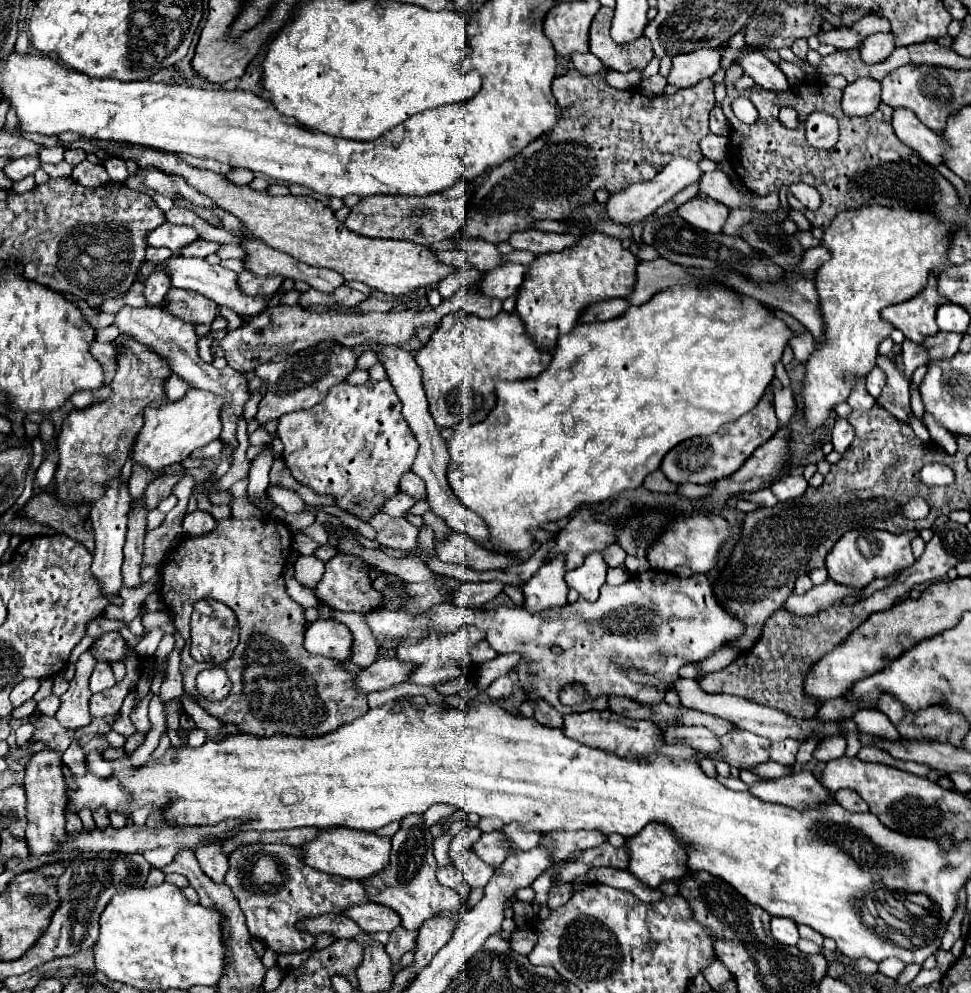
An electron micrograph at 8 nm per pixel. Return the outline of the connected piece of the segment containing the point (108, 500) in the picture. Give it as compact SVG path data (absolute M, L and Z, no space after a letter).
M112 479L108 483L108 489L100 501L96 501L90 509L90 521L94 525L94 561L92 561L92 575L98 579L102 587L102 595L112 599L118 597L118 591L122 589L122 547L126 541L128 531L128 513L130 513L130 495L126 489L126 483L120 483L120 479Z

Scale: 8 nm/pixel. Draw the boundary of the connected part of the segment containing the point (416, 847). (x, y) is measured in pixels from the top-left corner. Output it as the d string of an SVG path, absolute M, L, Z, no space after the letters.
M408 815L400 821L398 833L392 837L392 855L390 855L390 867L378 875L372 875L370 879L364 879L366 889L370 891L370 899L392 907L400 919L402 927L408 931L418 931L426 919L438 917L438 915L454 915L458 917L462 909L462 899L454 889L442 887L436 879L436 861L432 855L432 835L428 827L424 825L422 815Z

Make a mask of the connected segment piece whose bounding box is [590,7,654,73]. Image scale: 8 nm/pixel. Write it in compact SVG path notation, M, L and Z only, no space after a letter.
M600 7L590 27L590 51L610 69L628 73L632 69L644 69L654 57L654 49L650 39L638 37L632 43L618 45L610 37L610 23L614 17L614 9Z

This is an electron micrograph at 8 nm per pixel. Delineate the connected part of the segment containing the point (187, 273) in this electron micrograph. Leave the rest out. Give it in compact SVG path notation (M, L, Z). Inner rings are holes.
M172 255L170 259L160 261L160 263L142 261L138 273L148 273L148 275L152 275L154 271L158 271L158 267L162 267L162 271L166 271L166 275L170 275L172 287L198 291L198 293L206 295L210 301L214 301L216 305L220 305L220 307L230 307L230 309L236 311L240 317L258 315L258 313L268 305L266 297L248 297L248 295L242 295L240 289L236 287L236 273L230 271L230 269L224 269L222 265L210 265L210 263L206 263L206 259L186 259L186 257Z

